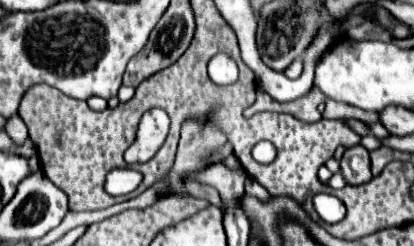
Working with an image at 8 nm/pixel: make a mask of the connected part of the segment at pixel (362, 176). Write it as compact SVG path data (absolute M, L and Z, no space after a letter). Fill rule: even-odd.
M350 146L342 160L340 160L340 166L342 166L342 176L346 180L346 184L352 184L352 186L360 186L368 180L372 180L372 174L370 174L370 156L368 156L368 150L362 148L362 146Z

